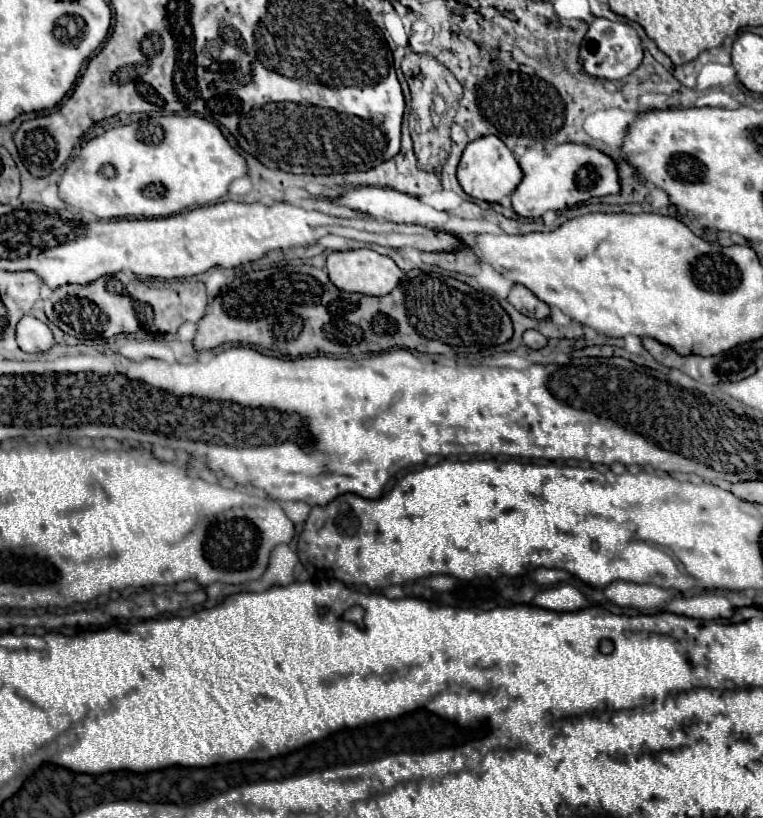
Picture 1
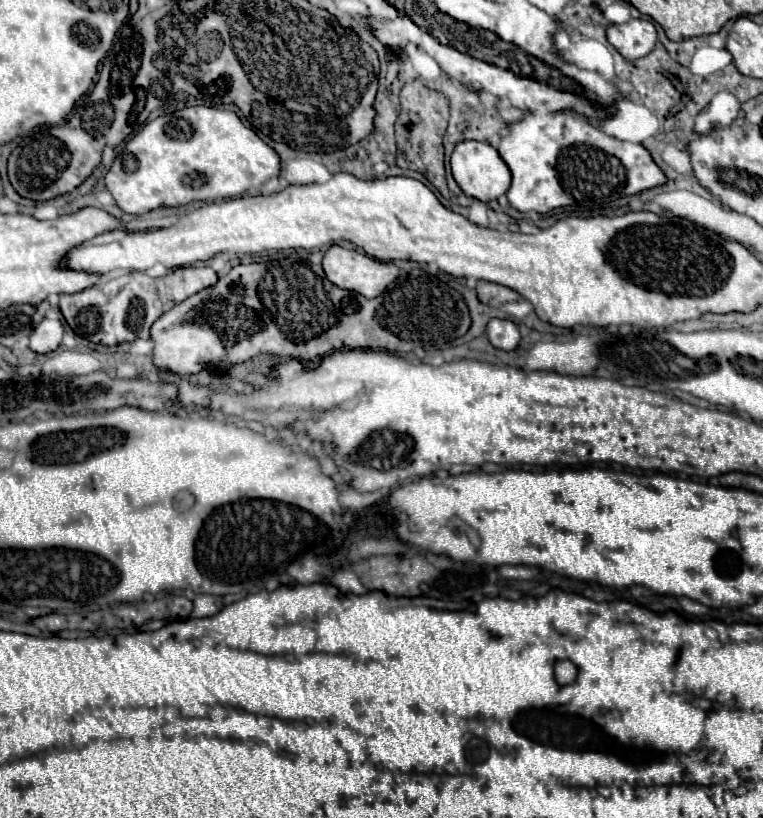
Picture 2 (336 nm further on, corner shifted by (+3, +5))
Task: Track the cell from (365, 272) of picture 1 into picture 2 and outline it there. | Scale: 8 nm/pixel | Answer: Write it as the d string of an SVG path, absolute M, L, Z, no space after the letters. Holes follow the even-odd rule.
M330 246L322 266L332 284L360 292L366 298L376 298L399 276L395 264L378 262L358 250L346 250L342 246Z

